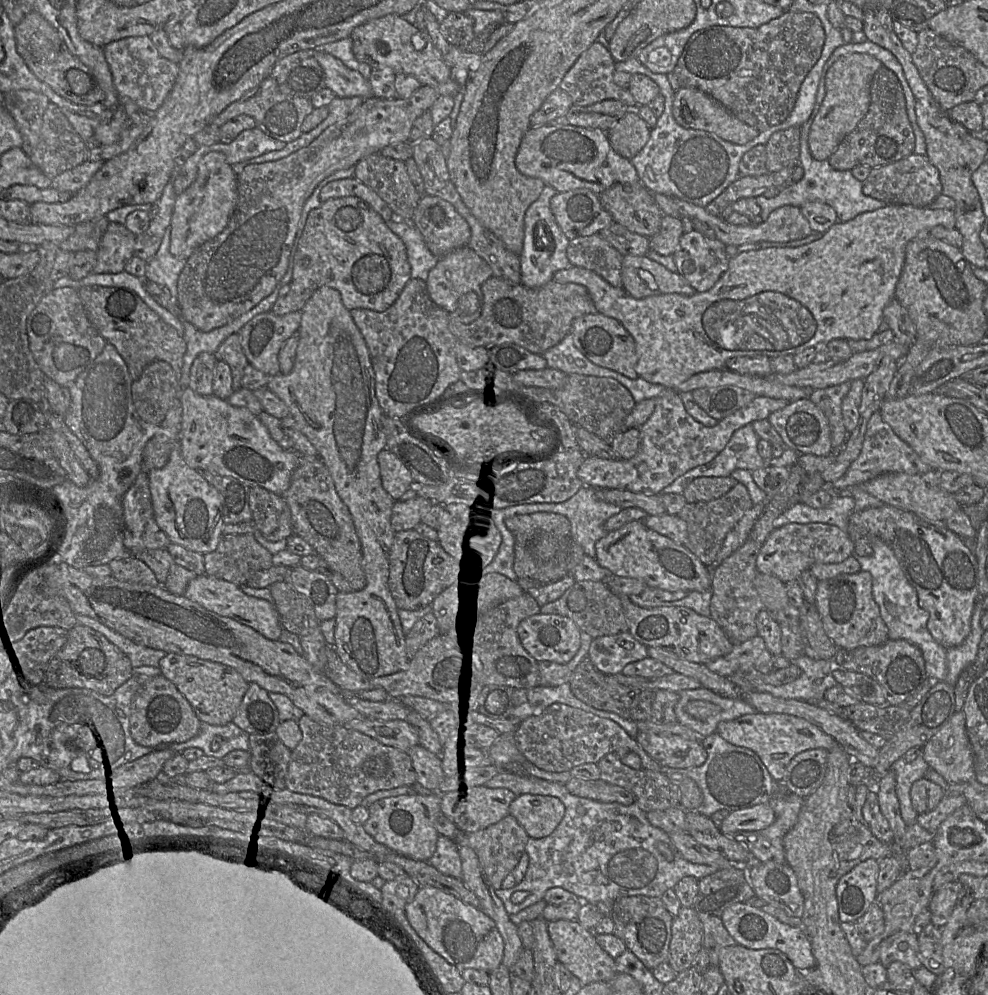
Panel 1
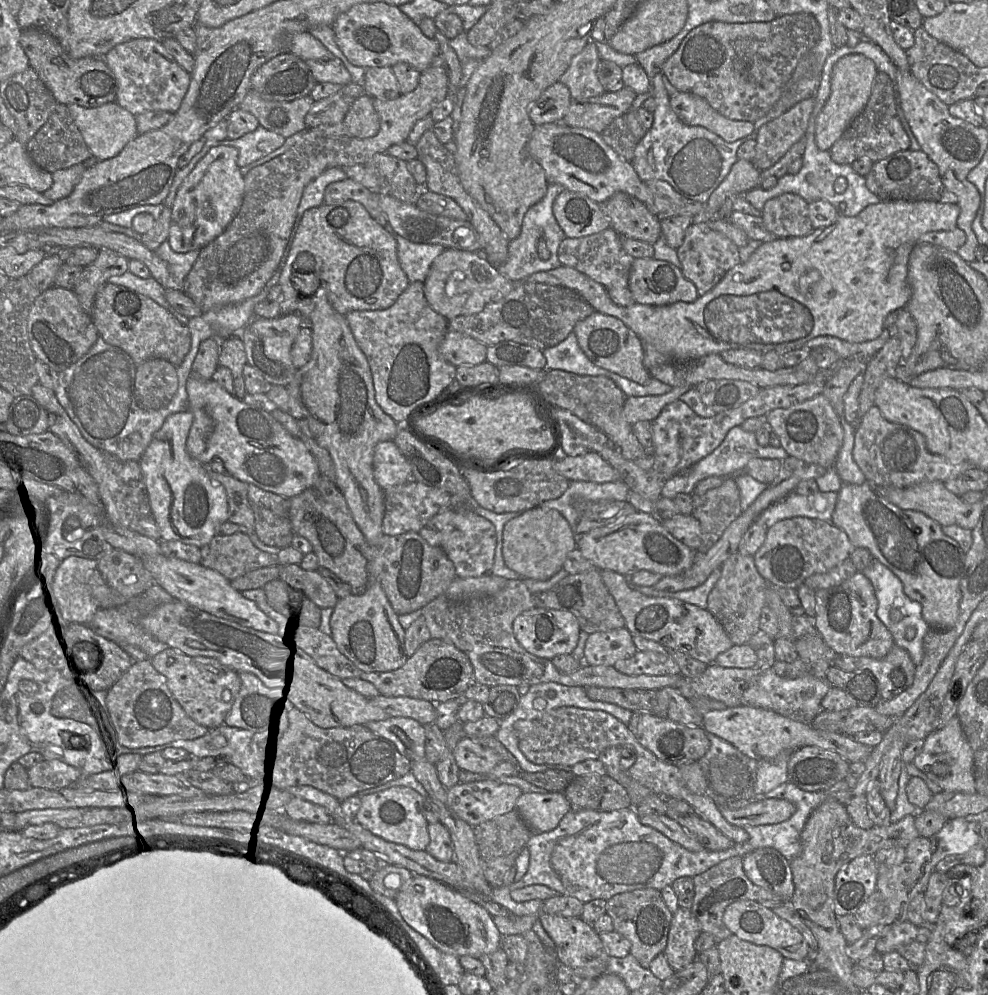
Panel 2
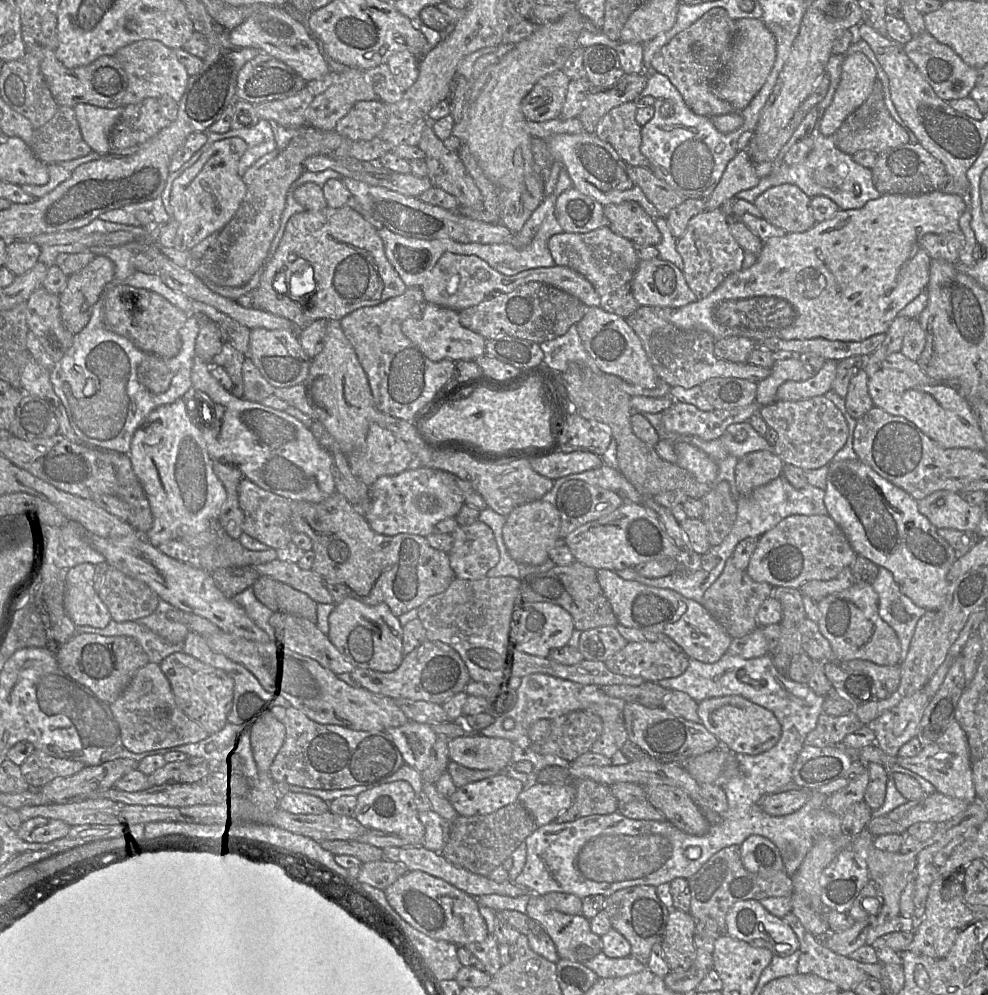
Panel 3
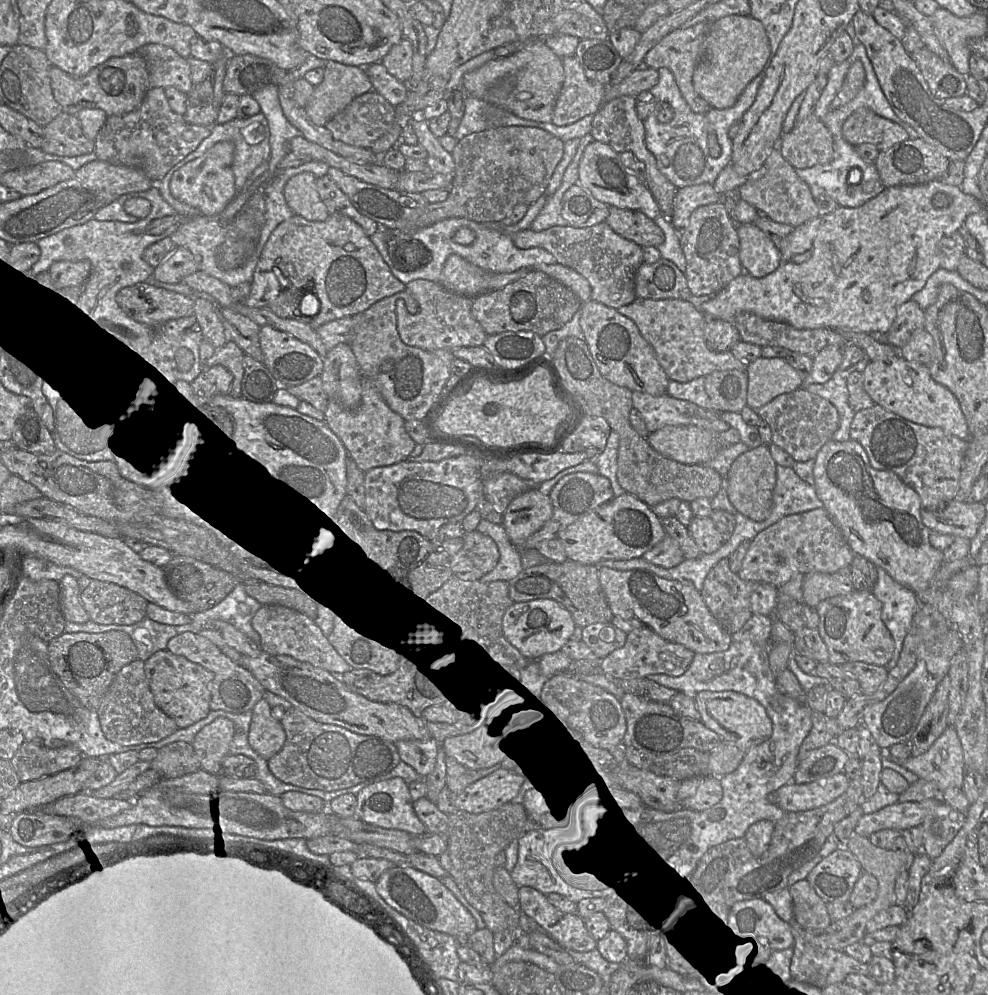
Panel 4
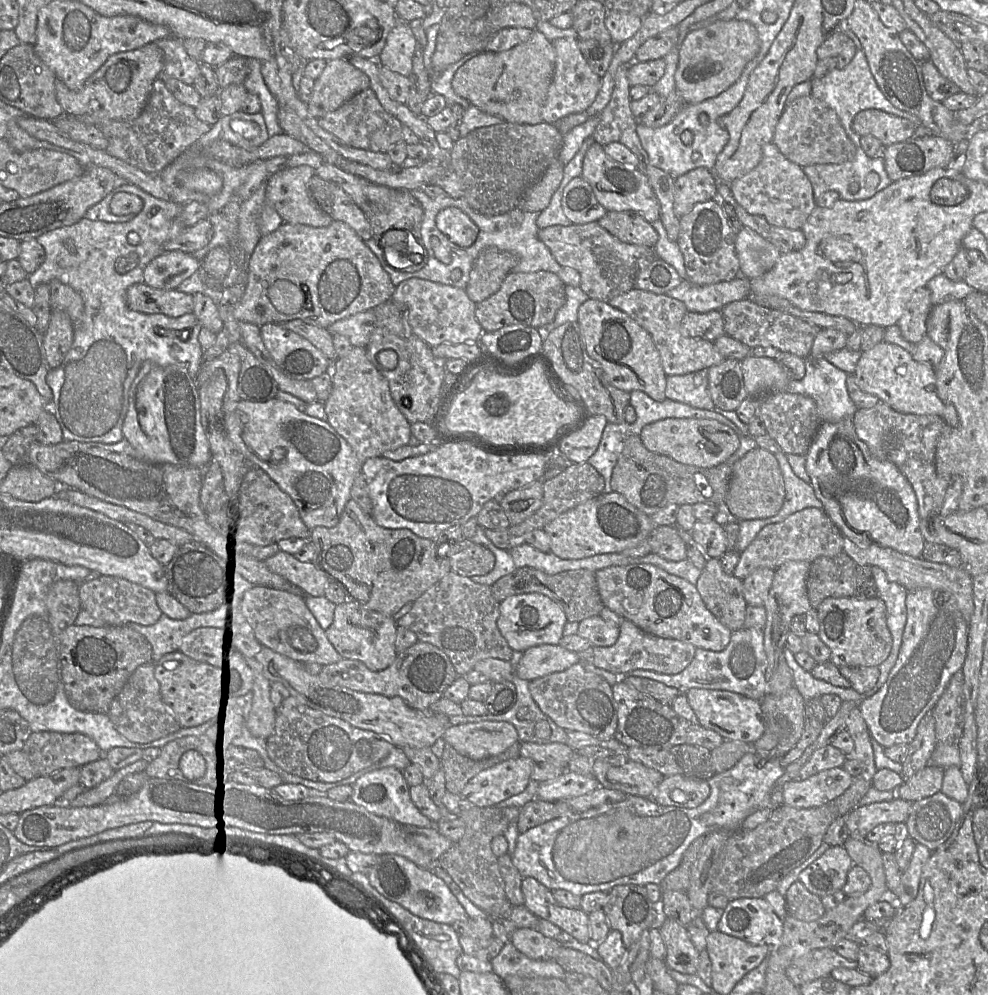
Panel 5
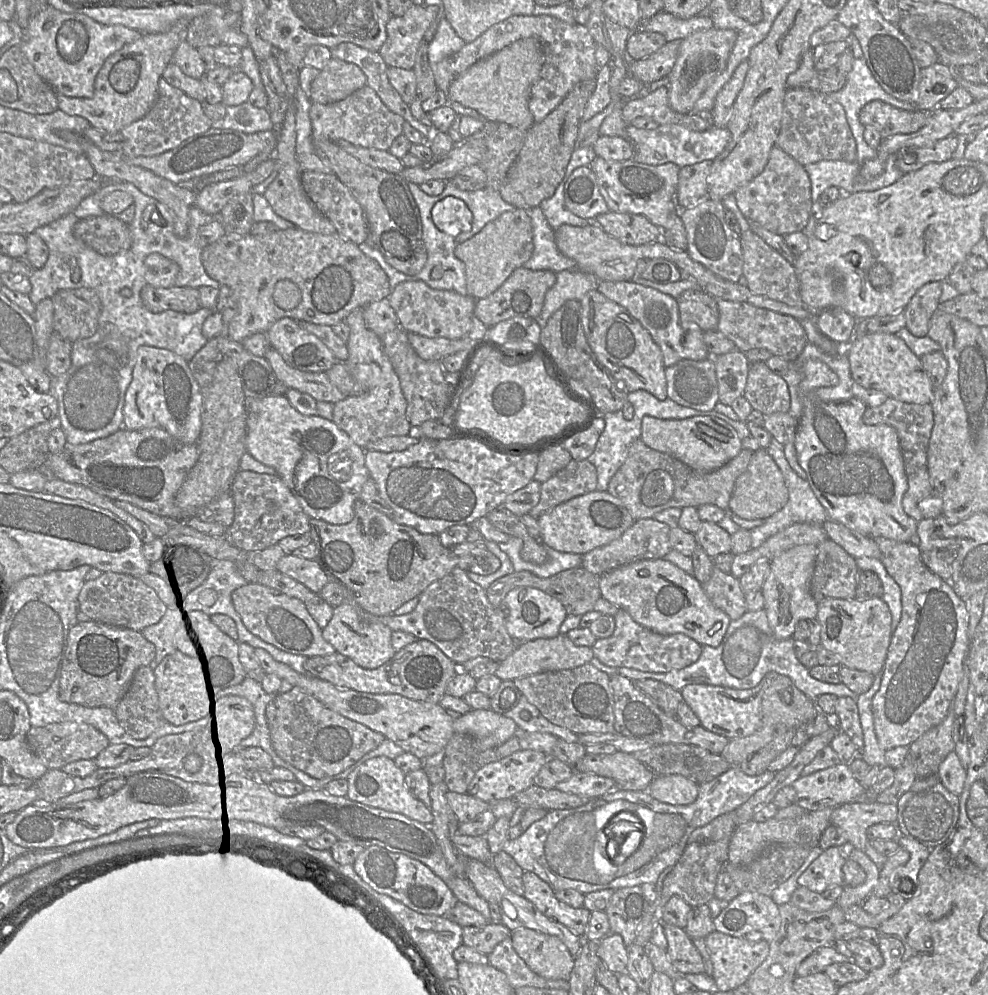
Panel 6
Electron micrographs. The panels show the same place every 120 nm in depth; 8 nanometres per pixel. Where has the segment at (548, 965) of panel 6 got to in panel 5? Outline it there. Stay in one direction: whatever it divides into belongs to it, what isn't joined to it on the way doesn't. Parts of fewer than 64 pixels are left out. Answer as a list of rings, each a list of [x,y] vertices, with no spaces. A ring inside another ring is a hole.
[[[517,928],[510,942],[520,952],[534,960],[555,960],[556,950],[562,946],[535,928]]]

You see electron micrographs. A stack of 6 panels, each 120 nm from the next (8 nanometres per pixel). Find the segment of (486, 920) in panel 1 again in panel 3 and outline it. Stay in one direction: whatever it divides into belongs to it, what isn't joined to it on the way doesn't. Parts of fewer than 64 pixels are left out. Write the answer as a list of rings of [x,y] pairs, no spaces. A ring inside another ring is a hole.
[[[408,871],[384,891],[389,903],[405,921],[432,938],[466,946],[481,942],[490,934],[478,900],[441,878],[423,871]]]

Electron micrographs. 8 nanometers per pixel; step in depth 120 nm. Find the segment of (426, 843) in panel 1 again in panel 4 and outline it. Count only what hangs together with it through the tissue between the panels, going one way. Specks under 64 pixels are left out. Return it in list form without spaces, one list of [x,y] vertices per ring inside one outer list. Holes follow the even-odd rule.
[[[400,777],[381,780],[362,788],[357,794],[355,817],[360,821],[393,830],[401,830],[412,836],[419,836],[426,832],[426,826],[414,811],[408,784]]]

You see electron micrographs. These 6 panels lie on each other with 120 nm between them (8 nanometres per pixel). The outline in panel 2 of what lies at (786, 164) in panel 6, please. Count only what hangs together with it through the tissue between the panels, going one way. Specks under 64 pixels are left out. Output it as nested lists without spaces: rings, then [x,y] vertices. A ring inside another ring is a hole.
[[[783,193],[765,203],[761,218],[766,229],[779,238],[805,237],[814,231],[808,204],[797,194]]]

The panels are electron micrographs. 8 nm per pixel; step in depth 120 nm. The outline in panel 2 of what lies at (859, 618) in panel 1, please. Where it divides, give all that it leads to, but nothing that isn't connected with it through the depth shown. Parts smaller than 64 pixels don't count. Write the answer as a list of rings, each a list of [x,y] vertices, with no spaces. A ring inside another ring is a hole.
[[[857,572],[839,585],[815,591],[813,624],[836,655],[881,659],[894,646],[890,631],[877,617],[877,598],[869,579]]]

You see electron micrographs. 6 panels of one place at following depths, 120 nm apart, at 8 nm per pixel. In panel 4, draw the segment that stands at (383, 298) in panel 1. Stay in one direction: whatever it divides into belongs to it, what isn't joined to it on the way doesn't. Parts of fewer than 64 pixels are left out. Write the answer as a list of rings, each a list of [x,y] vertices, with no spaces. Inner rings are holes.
[[[330,214],[324,221],[309,221],[294,215],[280,223],[268,238],[250,282],[250,293],[243,302],[252,308],[265,308],[280,318],[290,318],[308,324],[312,329],[332,320],[359,314],[377,301],[405,290],[384,262],[363,228],[348,216]],[[273,268],[279,269],[292,287],[309,283],[319,301],[319,310],[313,316],[301,313],[300,299],[294,304],[279,303],[281,291]]]

